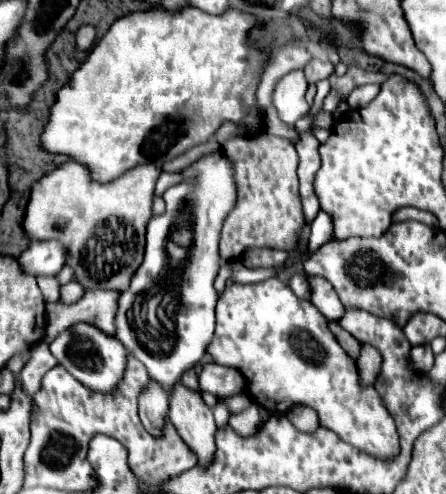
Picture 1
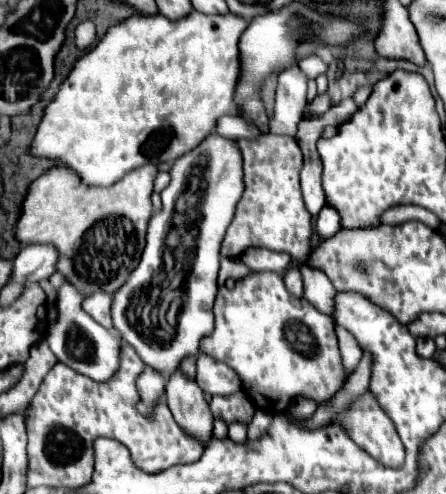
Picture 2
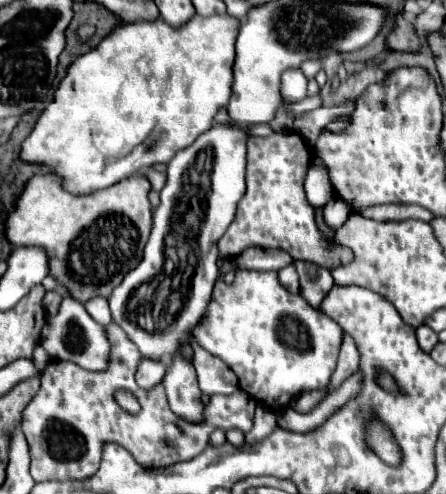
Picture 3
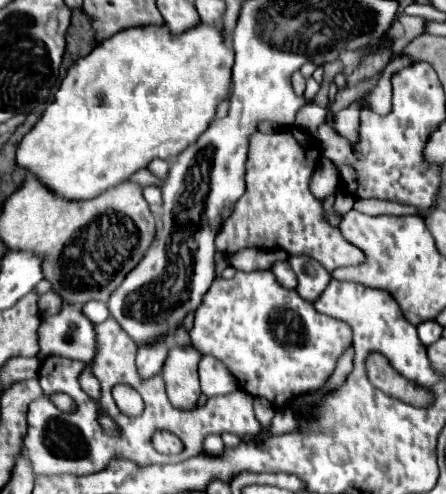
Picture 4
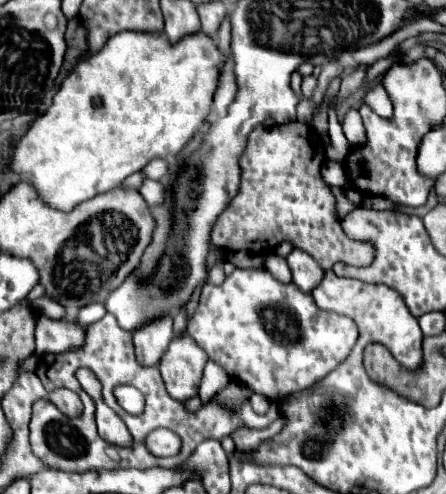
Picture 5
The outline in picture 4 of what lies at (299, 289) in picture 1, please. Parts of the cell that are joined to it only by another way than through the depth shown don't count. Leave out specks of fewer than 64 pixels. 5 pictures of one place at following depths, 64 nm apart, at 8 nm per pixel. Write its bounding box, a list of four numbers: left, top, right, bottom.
[272,262,296,288]

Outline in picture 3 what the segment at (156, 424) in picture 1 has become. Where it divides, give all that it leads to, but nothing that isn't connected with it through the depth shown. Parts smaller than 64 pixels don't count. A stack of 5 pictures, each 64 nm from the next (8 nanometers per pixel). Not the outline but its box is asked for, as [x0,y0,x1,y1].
[136,358,166,388]

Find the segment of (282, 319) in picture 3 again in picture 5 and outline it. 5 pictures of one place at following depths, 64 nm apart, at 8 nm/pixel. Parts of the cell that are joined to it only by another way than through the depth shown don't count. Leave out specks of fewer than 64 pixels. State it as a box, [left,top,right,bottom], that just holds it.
[188,268,356,402]

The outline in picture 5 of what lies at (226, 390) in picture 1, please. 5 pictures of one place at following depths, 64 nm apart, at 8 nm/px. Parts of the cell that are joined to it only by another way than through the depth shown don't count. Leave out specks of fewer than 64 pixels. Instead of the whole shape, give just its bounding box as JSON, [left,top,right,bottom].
[198,362,230,404]

